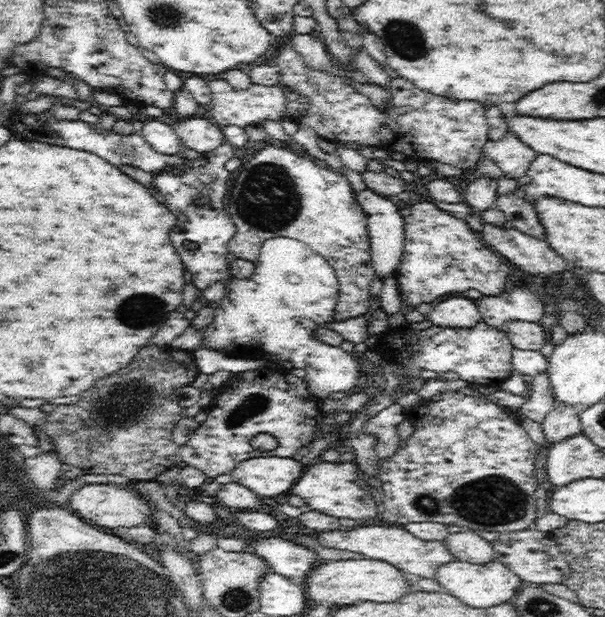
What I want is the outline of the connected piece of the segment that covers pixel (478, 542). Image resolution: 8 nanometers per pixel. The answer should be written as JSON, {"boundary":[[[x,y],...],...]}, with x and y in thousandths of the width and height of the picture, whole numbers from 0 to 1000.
{"boundary":[[[790,861],[742,864],[734,874],[734,882],[752,908],[803,914],[818,904],[813,878],[790,867]]]}

